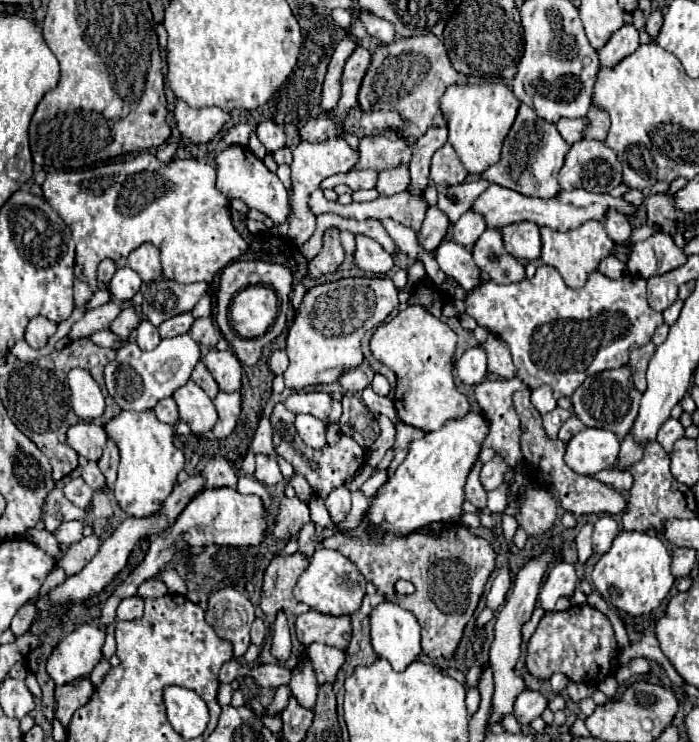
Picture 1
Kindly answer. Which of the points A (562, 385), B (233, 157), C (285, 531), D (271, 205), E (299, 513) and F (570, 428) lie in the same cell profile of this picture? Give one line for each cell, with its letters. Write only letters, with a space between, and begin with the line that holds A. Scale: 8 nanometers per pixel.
A
B D
C E
F

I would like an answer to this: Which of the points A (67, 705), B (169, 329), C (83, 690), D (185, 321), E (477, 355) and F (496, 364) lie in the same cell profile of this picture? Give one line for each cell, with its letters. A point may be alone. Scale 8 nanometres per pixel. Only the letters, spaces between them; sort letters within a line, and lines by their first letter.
A C
B D
E
F

